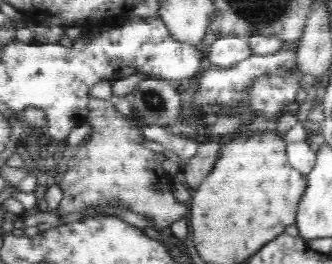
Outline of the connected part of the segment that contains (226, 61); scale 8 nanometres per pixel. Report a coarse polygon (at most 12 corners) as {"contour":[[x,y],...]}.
{"contour":[[245,36],[215,38],[206,67],[233,67],[253,55]]}

